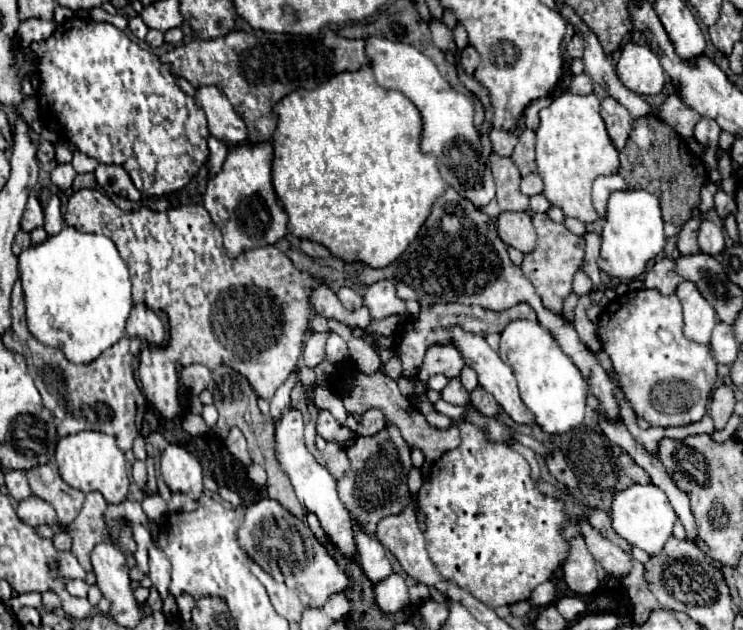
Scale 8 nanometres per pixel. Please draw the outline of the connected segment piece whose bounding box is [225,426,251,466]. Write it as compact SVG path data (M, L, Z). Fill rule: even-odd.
M237 426L231 428L229 436L225 438L225 446L227 446L227 450L233 454L233 458L237 458L239 462L243 462L245 466L251 464L251 458L249 458L249 452L247 452L245 436L243 436L243 432L241 432Z

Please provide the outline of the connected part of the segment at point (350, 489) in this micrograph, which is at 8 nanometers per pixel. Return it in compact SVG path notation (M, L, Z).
M389 424L375 436L359 436L357 444L347 448L351 468L347 476L337 482L341 502L349 508L351 516L359 516L359 520L363 520L363 526L367 528L367 532L371 532L371 536L375 534L379 520L403 512L409 504L407 474L411 470L411 450L407 450L403 442L397 442L395 434L397 428Z

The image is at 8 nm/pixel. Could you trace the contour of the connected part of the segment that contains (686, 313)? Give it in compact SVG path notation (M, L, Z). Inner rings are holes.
M683 282L677 288L677 298L683 306L683 318L685 318L685 336L693 338L697 344L709 344L711 330L719 322L715 308L699 294L695 284Z

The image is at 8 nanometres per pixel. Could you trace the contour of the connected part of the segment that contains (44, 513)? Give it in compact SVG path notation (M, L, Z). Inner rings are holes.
M29 496L27 500L21 500L17 506L17 516L31 526L41 526L41 524L57 524L57 516L55 510L51 508L51 504L47 504L45 500L37 498L37 496Z

